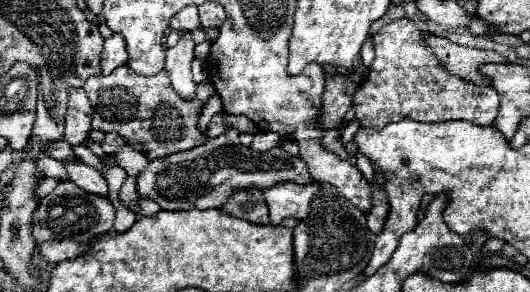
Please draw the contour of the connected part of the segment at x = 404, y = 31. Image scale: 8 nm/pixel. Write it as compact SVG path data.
M397 19L373 35L375 59L367 79L355 91L355 117L363 127L383 127L391 121L411 117L415 121L465 119L477 125L493 125L499 95L493 87L465 83L441 69L437 57L423 45L421 31L409 19Z

